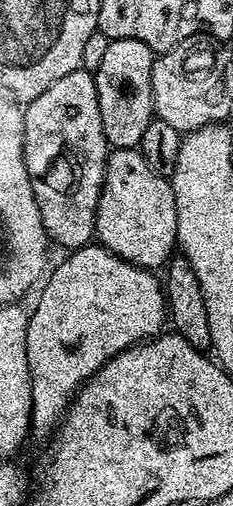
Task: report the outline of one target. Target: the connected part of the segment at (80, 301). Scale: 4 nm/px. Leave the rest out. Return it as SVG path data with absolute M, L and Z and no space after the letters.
M101 244L81 246L79 250L65 256L67 258L55 270L53 267L41 283L37 291L38 303L35 304L34 310L29 311L26 355L32 388L30 429L34 432L57 430L74 395L82 389L82 383L91 378L107 360L124 352L129 346L137 346L139 342L145 342L163 333L162 321L165 323L168 318L163 283L159 279L157 282L150 275L153 273L149 269L133 266L128 260L113 254Z

